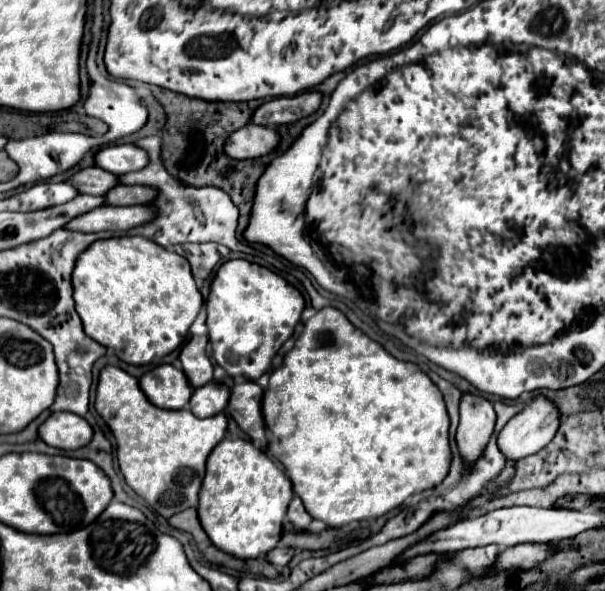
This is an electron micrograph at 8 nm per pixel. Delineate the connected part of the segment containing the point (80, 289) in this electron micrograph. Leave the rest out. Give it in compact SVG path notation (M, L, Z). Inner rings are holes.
M118 237L92 243L78 257L72 275L76 311L84 323L84 333L96 343L112 347L118 359L130 365L154 363L180 347L202 307L202 295L196 289L186 259L142 237Z

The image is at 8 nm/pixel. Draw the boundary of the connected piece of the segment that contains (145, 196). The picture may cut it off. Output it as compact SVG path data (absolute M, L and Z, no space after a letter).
M120 185L106 195L106 205L148 205L156 201L158 191L144 185Z

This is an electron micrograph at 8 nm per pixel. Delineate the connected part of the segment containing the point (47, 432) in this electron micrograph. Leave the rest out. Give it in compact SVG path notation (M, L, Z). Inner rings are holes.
M52 413L46 423L40 425L38 433L44 443L64 451L86 447L94 437L88 421L74 413Z

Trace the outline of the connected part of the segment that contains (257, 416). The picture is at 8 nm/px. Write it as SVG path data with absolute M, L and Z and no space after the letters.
M244 381L234 385L232 397L228 403L228 413L238 423L238 427L250 437L250 441L260 441L266 449L266 423L262 417L262 397L264 389L254 381Z

